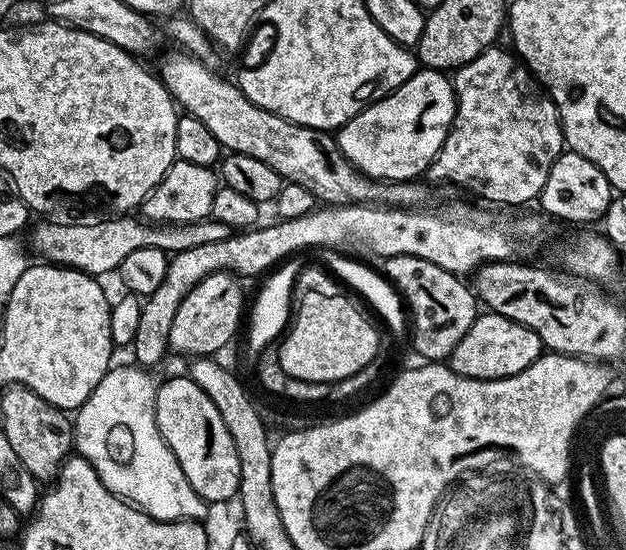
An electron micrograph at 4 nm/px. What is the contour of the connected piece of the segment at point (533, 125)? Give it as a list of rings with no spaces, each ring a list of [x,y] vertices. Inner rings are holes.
[[[491,47],[484,50],[467,65],[453,70],[452,80],[456,102],[454,121],[440,151],[434,156],[428,177],[434,181],[451,181],[454,185],[478,185],[475,195],[495,201],[498,207],[526,207],[529,201],[537,202],[544,183],[548,183],[552,163],[564,151],[562,120],[554,100],[509,49]]]

